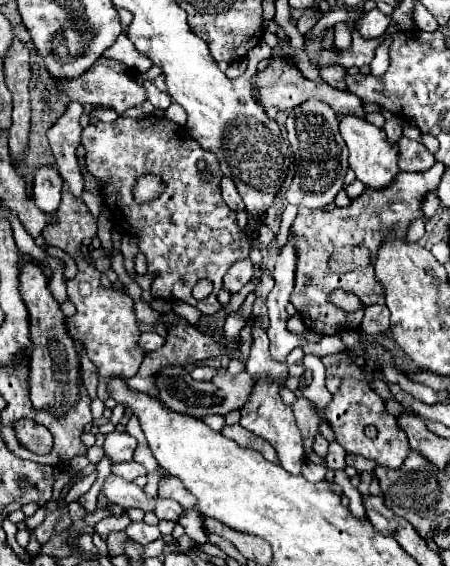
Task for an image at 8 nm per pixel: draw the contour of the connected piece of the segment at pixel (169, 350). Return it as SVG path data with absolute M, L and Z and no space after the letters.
M187 322L177 324L175 328L169 330L169 336L165 338L165 346L157 352L149 352L141 364L141 370L137 376L129 378L127 384L135 390L155 394L153 388L153 374L163 366L163 364L197 364L207 358L215 358L221 354L219 344L209 338L199 334L199 330Z

